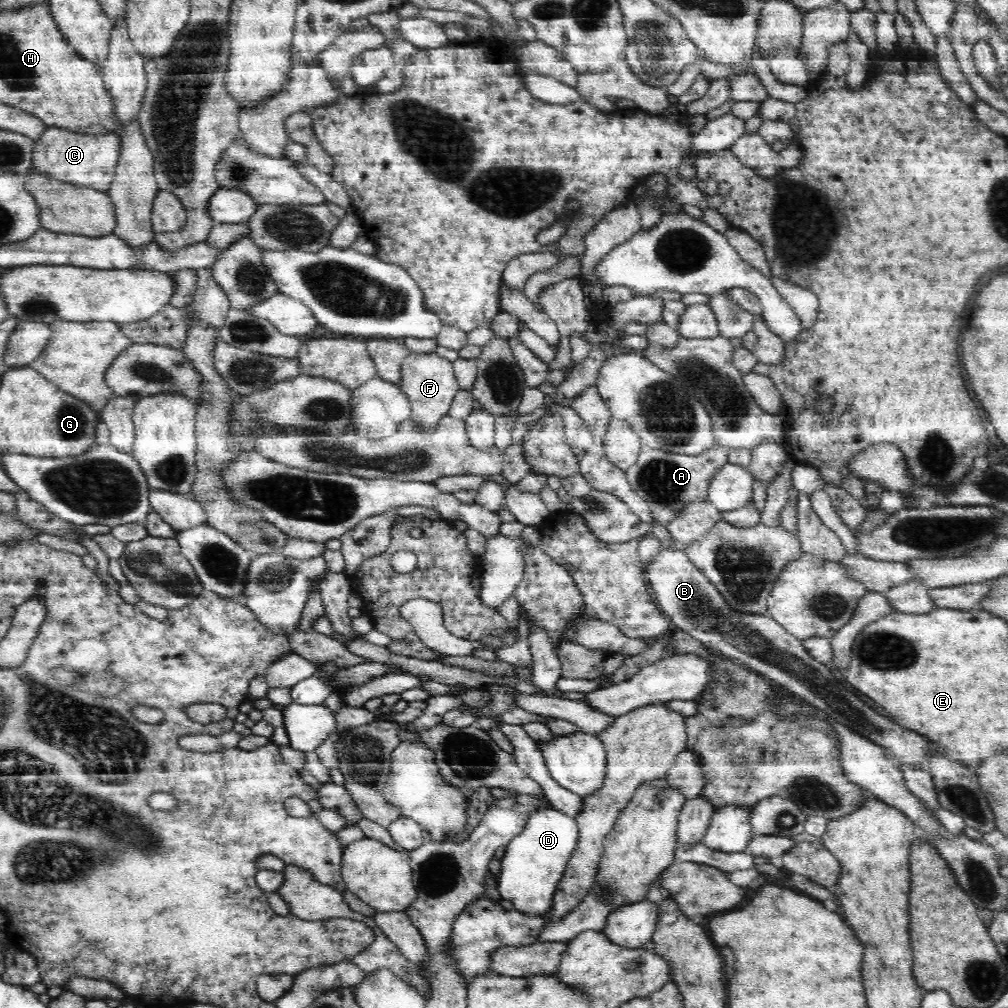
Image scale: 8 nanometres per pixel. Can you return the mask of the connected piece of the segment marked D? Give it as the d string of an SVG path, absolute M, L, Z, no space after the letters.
M539 793L536 800L540 804L531 812L523 832L506 844L495 894L500 899L510 900L514 909L526 916L544 917L550 912L555 888L578 844L579 829L575 820L550 805L543 793Z

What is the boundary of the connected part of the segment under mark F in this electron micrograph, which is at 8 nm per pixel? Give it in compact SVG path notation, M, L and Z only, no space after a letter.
M413 353L402 360L400 371L402 371L402 378L398 386L410 399L410 419L419 427L434 428L443 416L448 415L454 396L461 389L452 362L437 356L436 353Z

